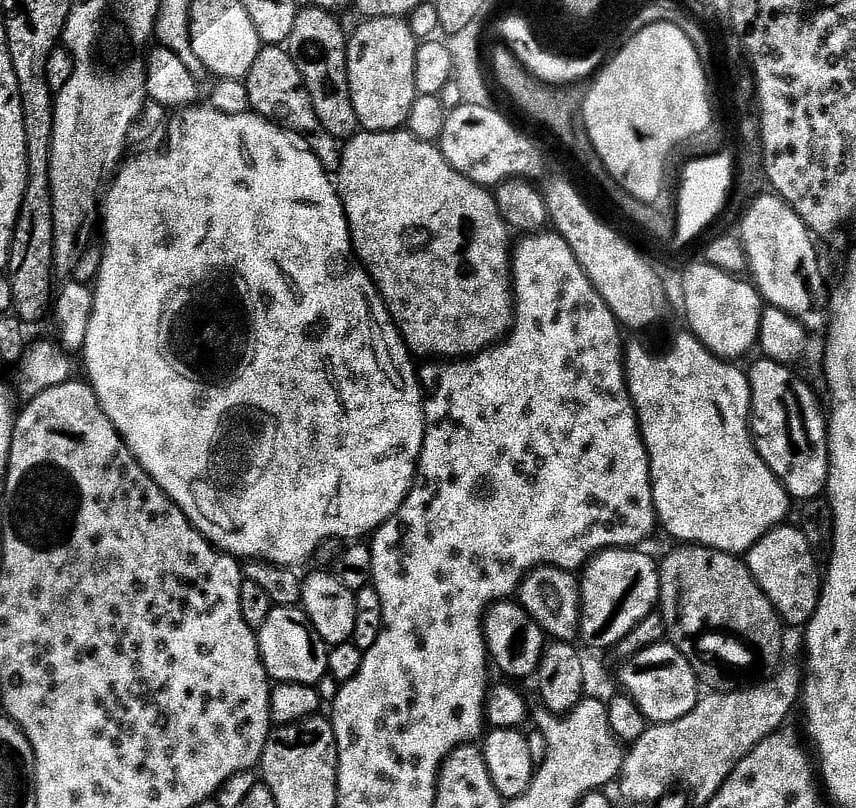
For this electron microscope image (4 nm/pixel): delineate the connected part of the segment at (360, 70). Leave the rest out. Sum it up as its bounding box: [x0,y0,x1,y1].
[348,16,418,132]

